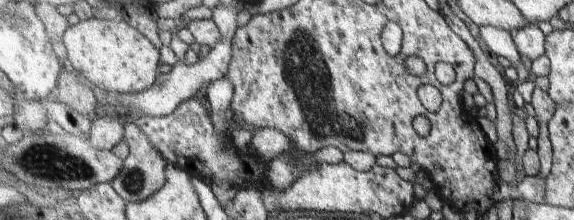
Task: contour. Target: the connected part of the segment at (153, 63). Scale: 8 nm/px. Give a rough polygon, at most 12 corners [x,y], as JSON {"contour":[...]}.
{"contour":[[126,20],[74,21],[72,68],[109,94],[144,92],[160,50]]}

